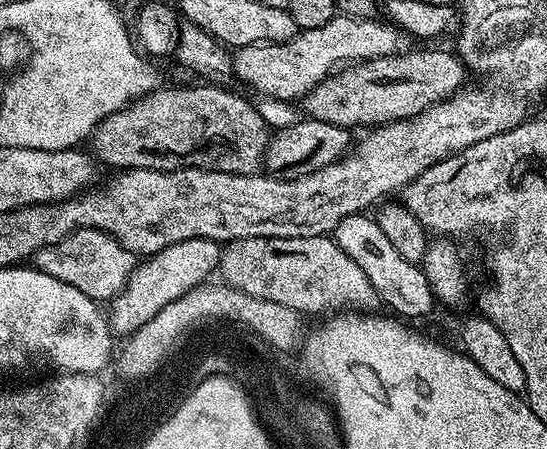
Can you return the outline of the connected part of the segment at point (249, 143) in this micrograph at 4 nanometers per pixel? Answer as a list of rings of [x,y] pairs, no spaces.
[[[206,85],[210,87],[167,87],[161,86],[159,89],[143,95],[140,99],[134,99],[127,103],[122,109],[118,109],[114,113],[110,113],[110,117],[106,117],[96,127],[90,136],[91,154],[94,156],[97,164],[105,163],[108,167],[116,167],[115,169],[123,169],[133,171],[134,169],[154,169],[155,171],[178,171],[181,167],[197,167],[203,171],[221,171],[222,173],[234,173],[235,175],[255,175],[263,168],[264,154],[268,148],[270,138],[270,128],[266,121],[259,115],[257,104],[251,99],[243,99],[240,95],[235,95],[232,91],[227,91],[224,85]]]

